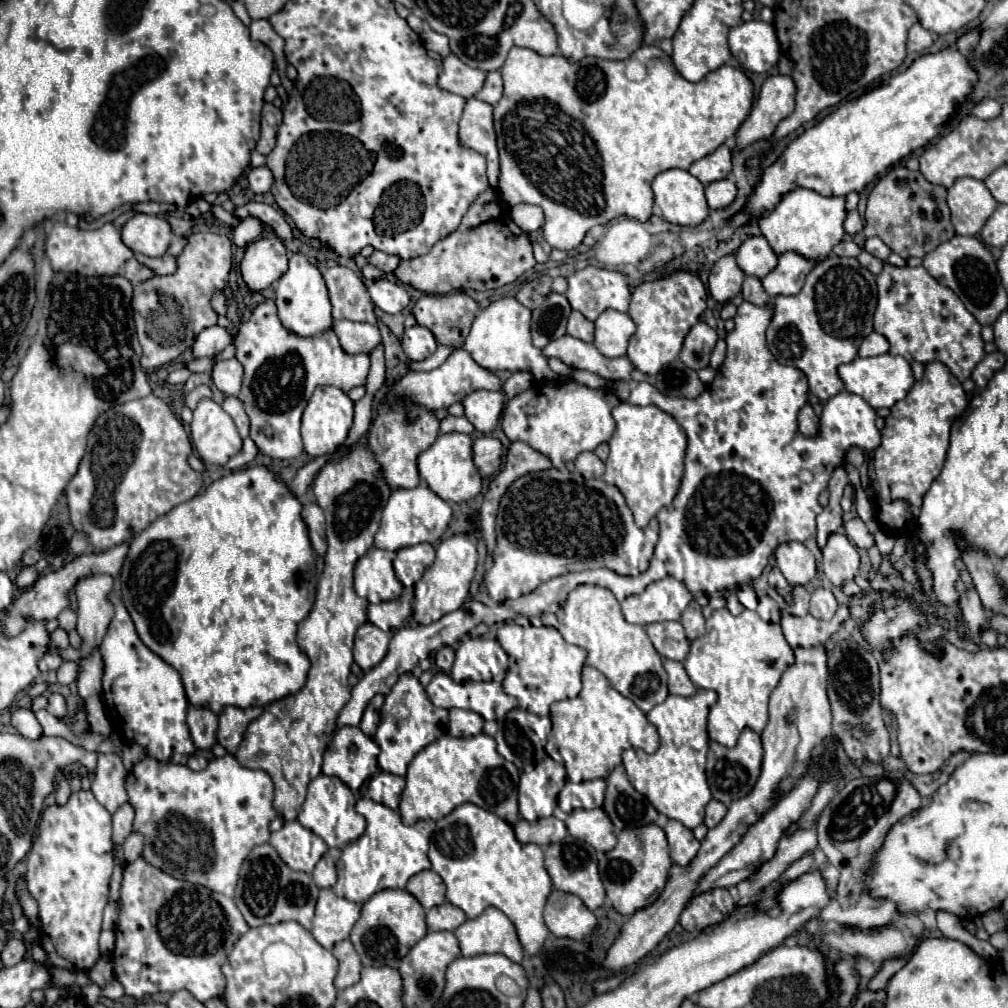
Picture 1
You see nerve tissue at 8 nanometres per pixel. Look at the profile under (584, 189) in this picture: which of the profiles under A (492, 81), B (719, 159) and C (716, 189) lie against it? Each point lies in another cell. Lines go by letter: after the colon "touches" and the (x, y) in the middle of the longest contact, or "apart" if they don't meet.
A: touches (502, 88)
B: touches (707, 154)
C: apart

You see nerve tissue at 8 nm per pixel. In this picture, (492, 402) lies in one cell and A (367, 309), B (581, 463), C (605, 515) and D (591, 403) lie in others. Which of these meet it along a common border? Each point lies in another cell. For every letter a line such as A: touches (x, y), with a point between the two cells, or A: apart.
A: apart
B: apart
C: apart
D: touches (502, 410)

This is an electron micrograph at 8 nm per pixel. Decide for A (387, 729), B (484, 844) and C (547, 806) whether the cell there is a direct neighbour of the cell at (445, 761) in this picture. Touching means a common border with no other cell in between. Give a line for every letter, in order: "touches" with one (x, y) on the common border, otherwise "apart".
A: touches (421, 750)
B: touches (481, 808)
C: touches (517, 791)

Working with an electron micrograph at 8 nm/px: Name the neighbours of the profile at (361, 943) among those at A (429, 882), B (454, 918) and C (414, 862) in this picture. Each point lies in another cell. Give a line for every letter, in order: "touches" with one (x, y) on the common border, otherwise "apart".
A: touches (416, 899)
B: touches (425, 922)
C: touches (381, 890)

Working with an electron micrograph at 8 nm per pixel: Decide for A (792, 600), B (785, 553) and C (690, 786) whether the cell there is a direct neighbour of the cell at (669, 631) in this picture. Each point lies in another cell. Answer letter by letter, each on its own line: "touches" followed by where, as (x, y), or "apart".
A: apart
B: apart
C: apart

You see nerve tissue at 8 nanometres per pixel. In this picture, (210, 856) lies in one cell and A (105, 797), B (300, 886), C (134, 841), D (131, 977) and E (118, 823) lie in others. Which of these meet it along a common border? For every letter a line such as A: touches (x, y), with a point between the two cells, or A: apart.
A: touches (125, 787)
B: touches (243, 863)
C: touches (143, 840)
D: touches (185, 880)
E: touches (134, 814)

